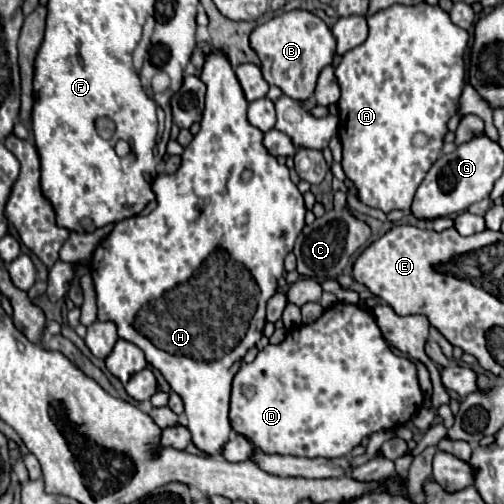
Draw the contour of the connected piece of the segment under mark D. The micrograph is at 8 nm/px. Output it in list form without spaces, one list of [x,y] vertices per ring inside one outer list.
[[[337,302],[333,304],[331,308],[327,308],[323,312],[321,318],[317,318],[315,322],[311,324],[303,324],[299,328],[295,328],[293,332],[287,334],[287,338],[279,344],[269,344],[265,346],[257,358],[251,362],[251,364],[241,364],[239,372],[235,374],[233,378],[233,390],[231,390],[231,412],[229,412],[229,418],[231,418],[231,426],[235,432],[247,436],[261,452],[265,454],[281,454],[281,456],[303,456],[303,458],[339,458],[339,456],[347,456],[351,454],[351,450],[361,444],[361,440],[373,432],[379,432],[379,430],[393,430],[397,426],[401,426],[403,422],[411,420],[411,416],[421,408],[423,404],[423,392],[419,388],[419,382],[417,382],[417,370],[415,370],[415,364],[409,362],[405,356],[397,354],[391,350],[391,346],[385,342],[379,326],[375,324],[373,316],[355,306],[355,304],[347,304],[347,302]]]

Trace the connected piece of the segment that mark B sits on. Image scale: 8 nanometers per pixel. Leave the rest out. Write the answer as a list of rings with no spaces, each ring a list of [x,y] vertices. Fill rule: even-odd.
[[[291,10],[257,26],[251,34],[251,46],[257,50],[267,84],[275,84],[283,94],[303,102],[313,96],[321,70],[333,62],[337,40],[319,16],[307,10]]]

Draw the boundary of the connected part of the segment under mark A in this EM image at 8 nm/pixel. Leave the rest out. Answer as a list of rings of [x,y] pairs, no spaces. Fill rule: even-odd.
[[[421,2],[417,6],[393,4],[367,18],[369,36],[363,44],[349,50],[341,64],[335,68],[335,76],[341,86],[339,106],[339,138],[343,144],[343,172],[359,190],[359,200],[371,208],[379,208],[385,214],[391,210],[409,210],[413,196],[431,164],[437,160],[443,136],[447,132],[447,120],[457,112],[459,96],[463,90],[465,64],[463,52],[467,48],[469,34],[455,26],[445,10]],[[417,136],[425,136],[425,144],[415,144]]]

